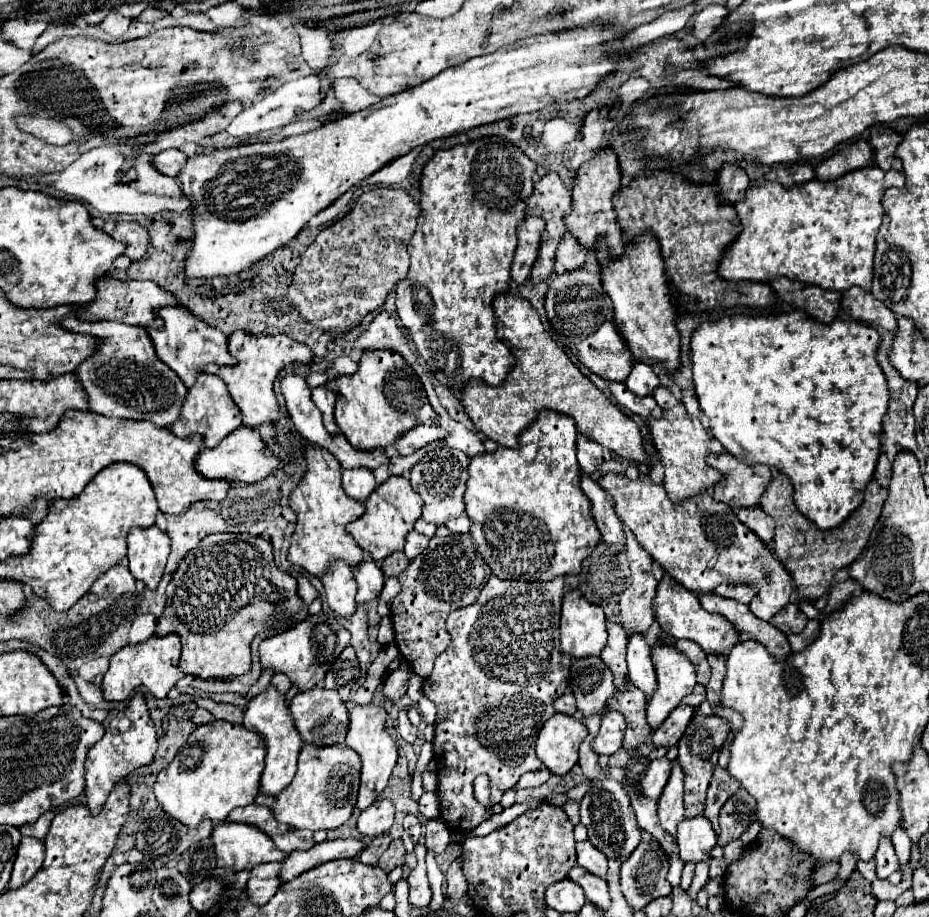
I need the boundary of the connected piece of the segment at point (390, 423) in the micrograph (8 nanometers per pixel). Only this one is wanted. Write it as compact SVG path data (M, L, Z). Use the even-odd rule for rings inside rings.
M391 350L365 352L359 362L359 370L353 376L341 376L331 380L327 388L337 392L335 422L341 428L347 442L363 452L389 450L411 428L423 422L435 422L439 414L431 408L423 384L413 368Z

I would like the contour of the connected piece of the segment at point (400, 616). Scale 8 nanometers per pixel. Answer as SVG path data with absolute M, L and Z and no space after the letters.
M445 526L437 528L429 546L397 576L403 590L391 604L395 640L401 656L421 678L427 678L431 674L435 656L449 648L449 634L445 630L447 616L453 608L473 604L489 576L491 570L481 558L471 534L451 534Z

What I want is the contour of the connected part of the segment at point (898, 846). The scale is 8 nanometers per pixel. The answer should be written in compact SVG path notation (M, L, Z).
M897 826L897 830L893 832L891 836L891 842L895 846L895 852L897 852L897 858L899 858L899 870L903 872L909 864L909 852L911 852L911 840L909 836L905 834L905 830L901 826Z

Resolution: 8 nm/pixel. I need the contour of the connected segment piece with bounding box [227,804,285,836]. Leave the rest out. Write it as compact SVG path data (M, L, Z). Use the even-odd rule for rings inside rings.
M249 804L245 808L237 808L227 816L227 822L243 822L249 826L259 828L261 832L265 832L267 836L275 836L275 834L285 834L285 824L277 822L273 812L267 806L257 806L257 804Z

